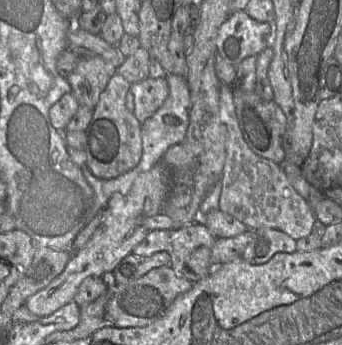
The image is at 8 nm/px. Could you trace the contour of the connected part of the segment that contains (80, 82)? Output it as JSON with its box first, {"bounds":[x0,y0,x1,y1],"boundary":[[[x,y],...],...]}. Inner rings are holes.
{"bounds":[67,57,117,109],"boundary":[[[80,57],[77,66],[67,77],[72,87],[72,93],[78,104],[94,109],[99,101],[101,93],[105,90],[110,79],[116,72],[117,68],[101,57]]]}

